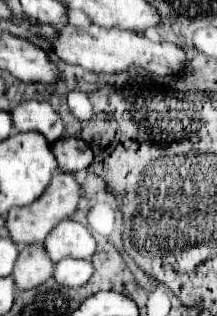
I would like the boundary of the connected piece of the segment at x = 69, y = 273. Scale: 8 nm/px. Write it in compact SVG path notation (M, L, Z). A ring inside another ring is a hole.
M63 258L55 264L53 278L69 288L79 288L83 286L93 274L93 264L89 260L73 260L73 258Z

